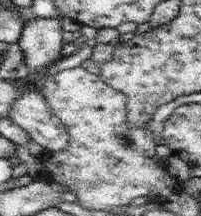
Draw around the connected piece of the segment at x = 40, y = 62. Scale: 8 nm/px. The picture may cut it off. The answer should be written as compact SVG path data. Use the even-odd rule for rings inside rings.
M33 17L21 32L21 38L16 41L23 51L25 65L29 73L53 64L57 57L62 57L63 25L58 17Z

